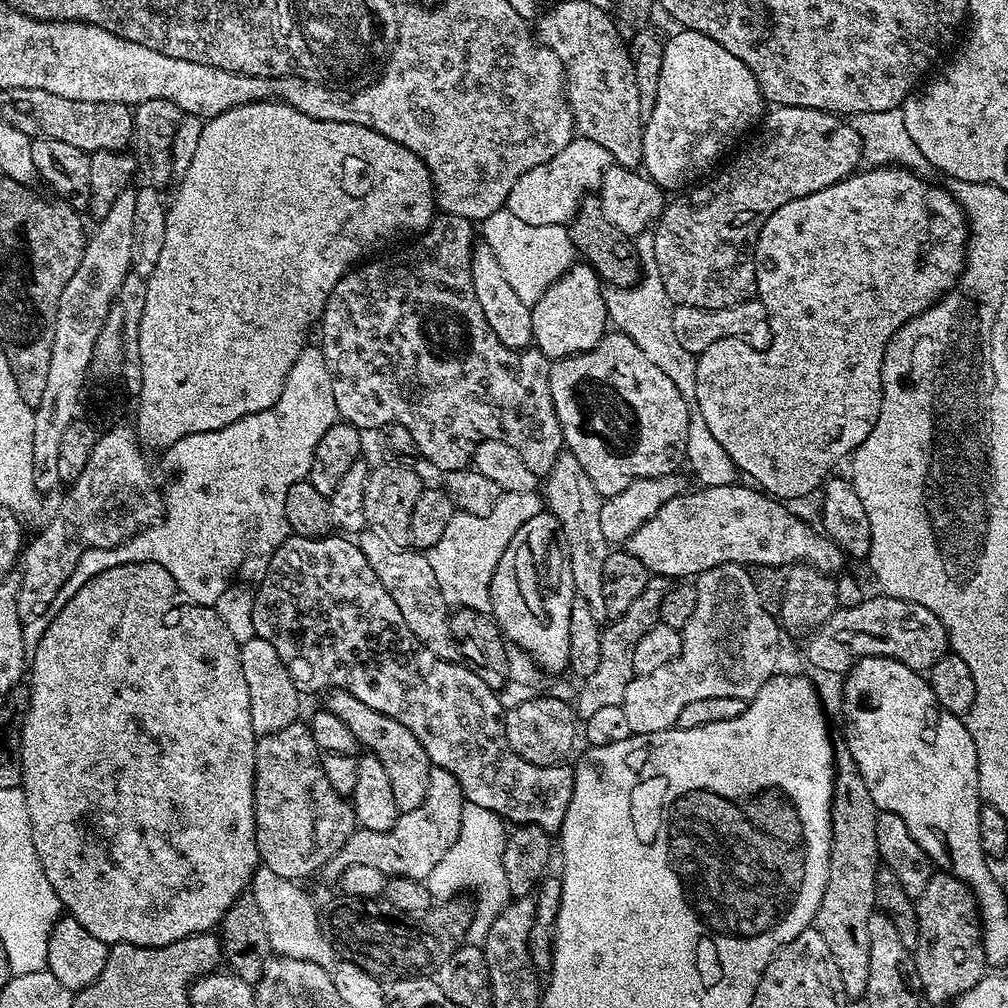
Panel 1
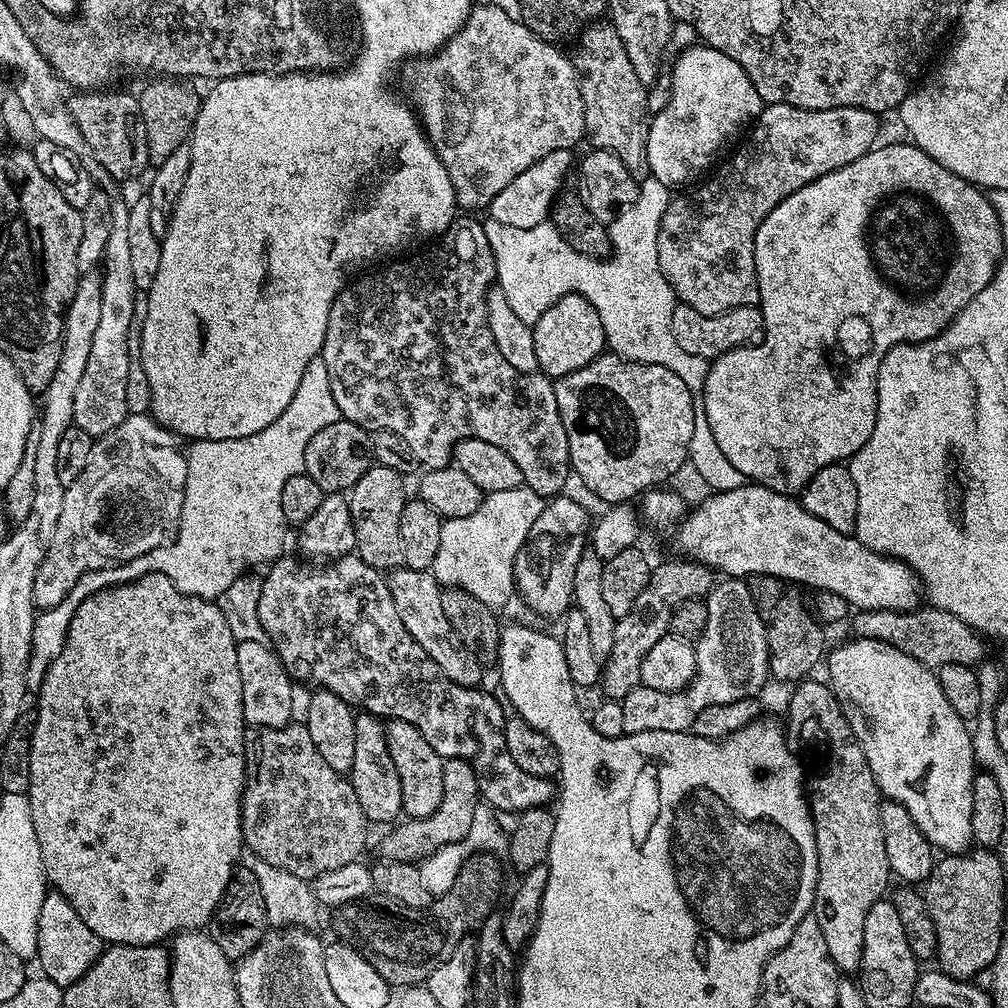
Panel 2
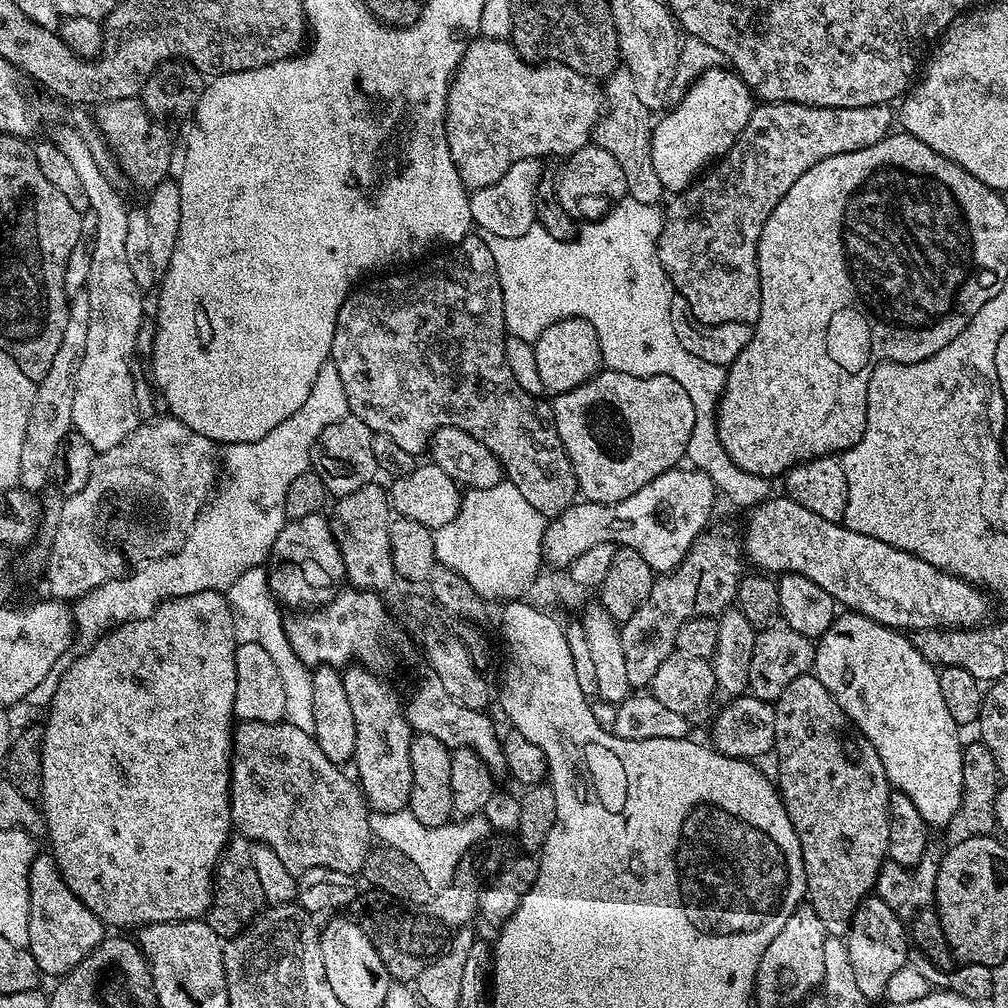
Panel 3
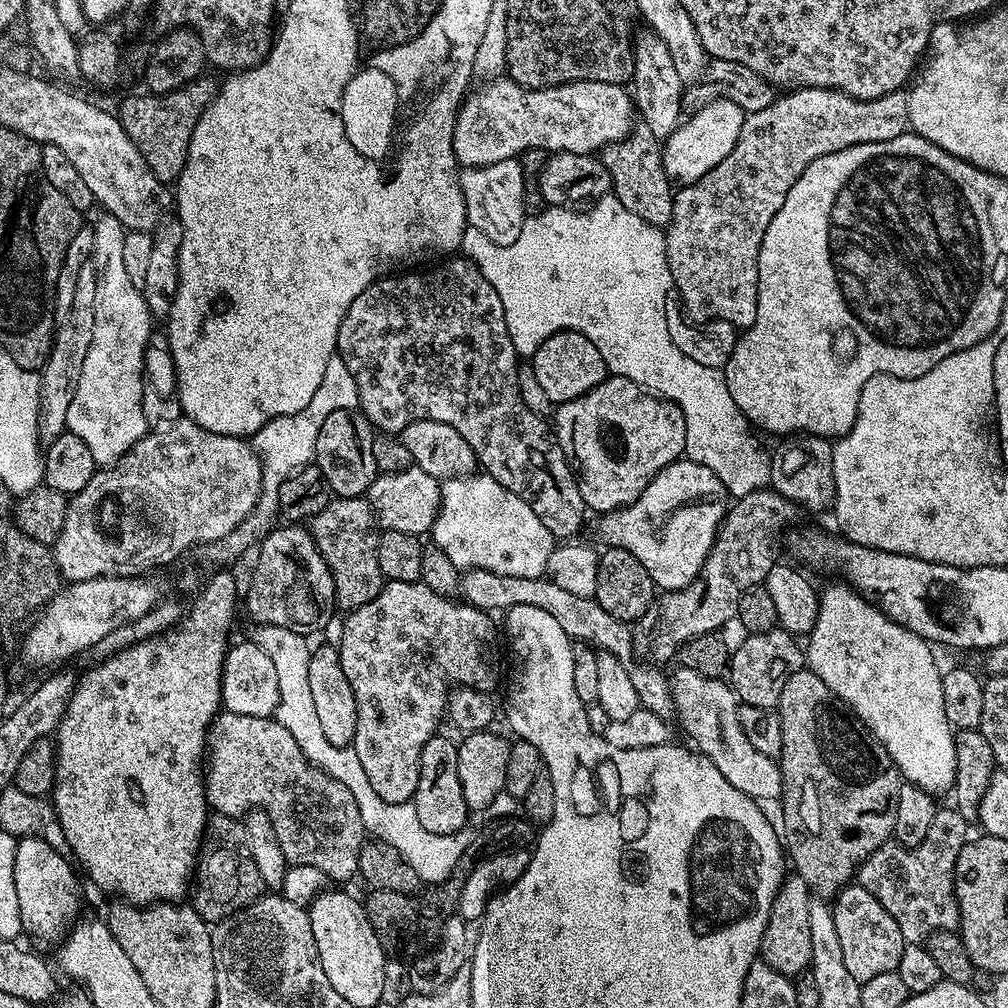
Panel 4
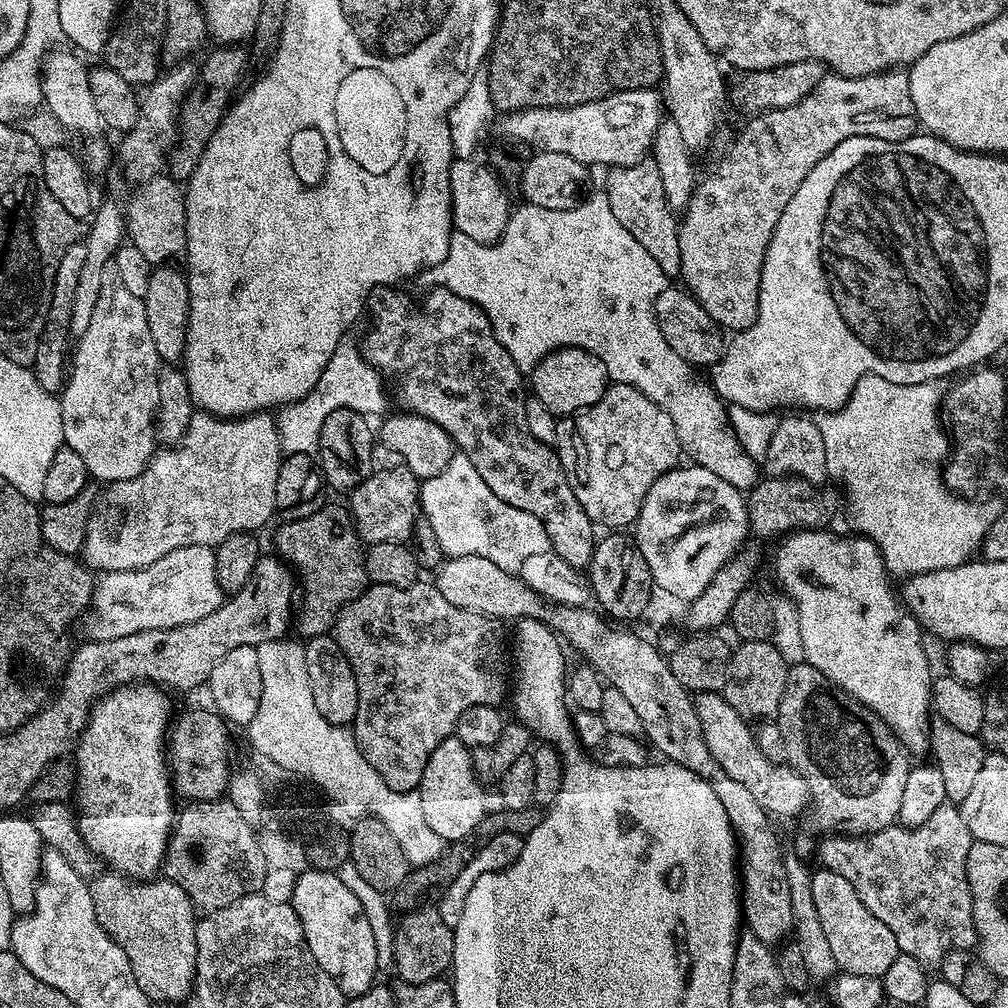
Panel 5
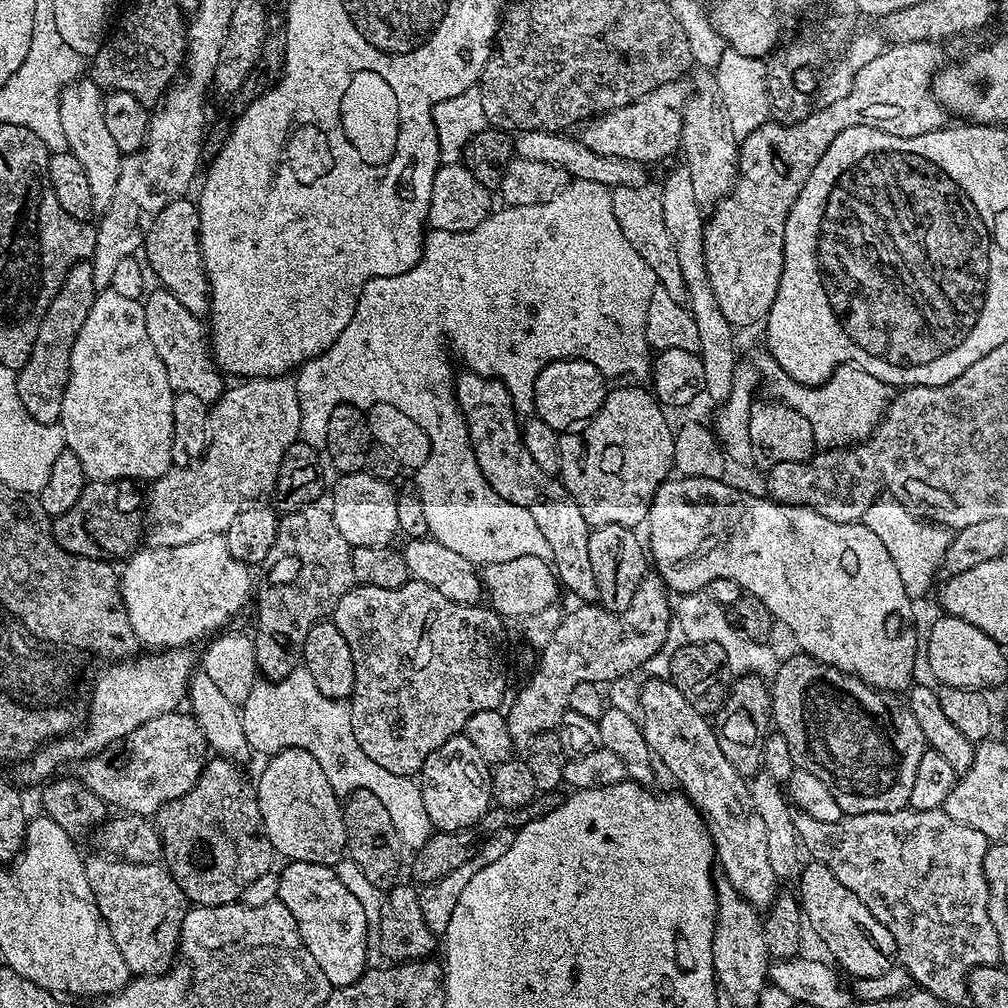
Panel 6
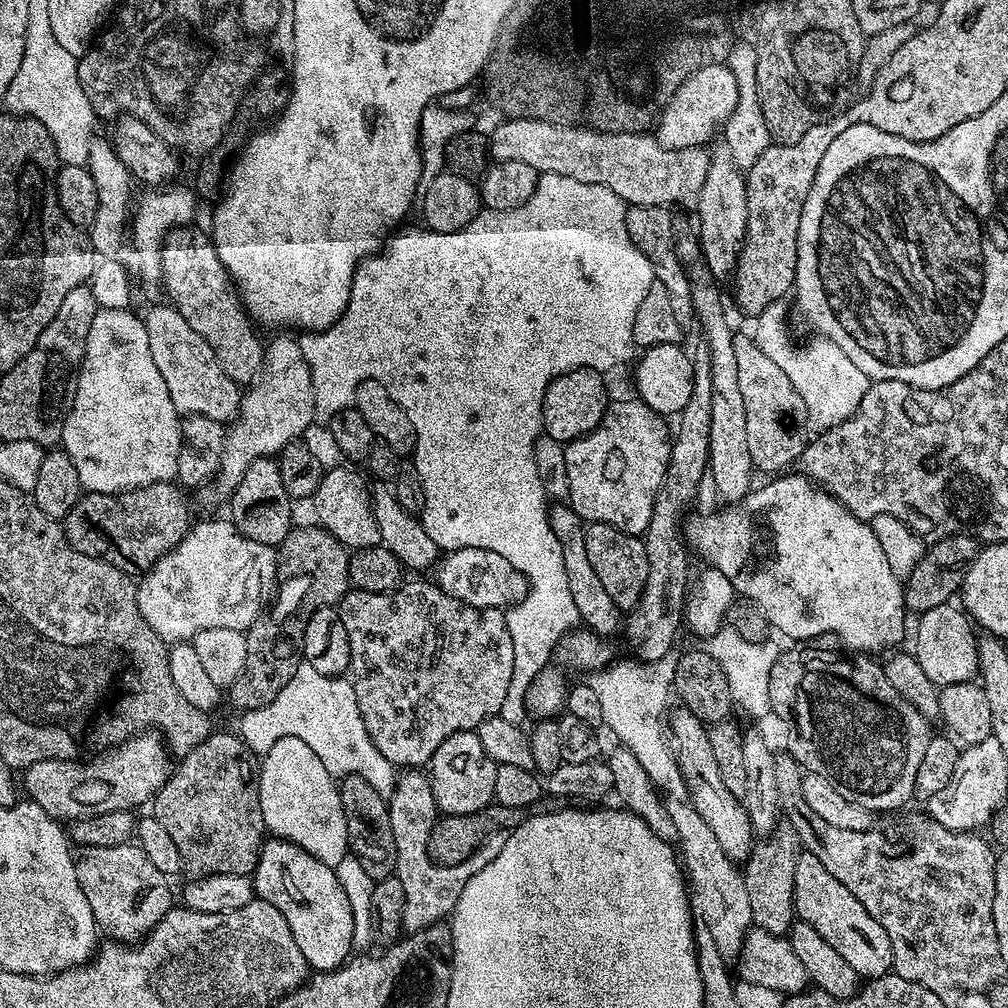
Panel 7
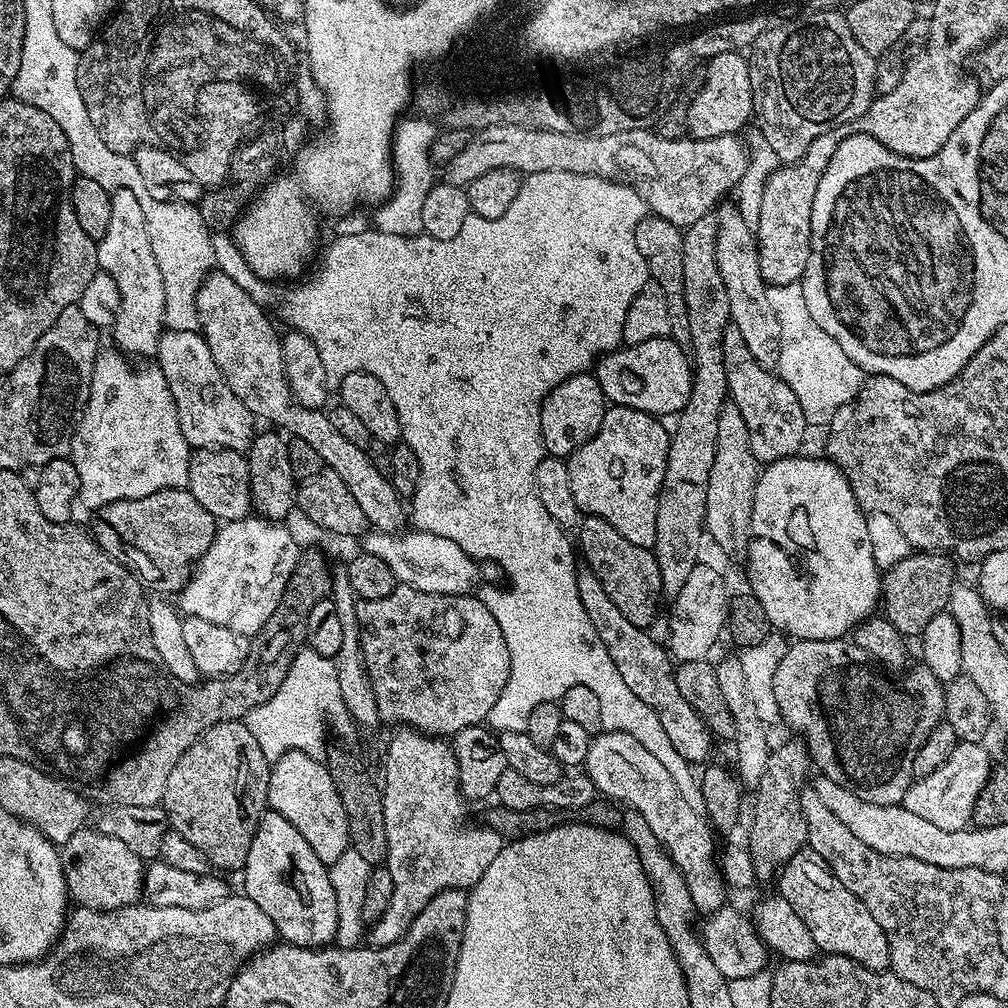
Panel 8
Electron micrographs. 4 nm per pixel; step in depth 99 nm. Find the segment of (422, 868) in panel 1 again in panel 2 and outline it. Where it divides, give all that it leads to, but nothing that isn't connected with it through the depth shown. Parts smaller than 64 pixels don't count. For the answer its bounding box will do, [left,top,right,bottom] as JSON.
[383,758,482,862]

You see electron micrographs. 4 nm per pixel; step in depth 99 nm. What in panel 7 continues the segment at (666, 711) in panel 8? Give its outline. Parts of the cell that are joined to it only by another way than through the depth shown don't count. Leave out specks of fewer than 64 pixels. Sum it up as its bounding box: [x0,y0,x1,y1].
[548,502,622,638]

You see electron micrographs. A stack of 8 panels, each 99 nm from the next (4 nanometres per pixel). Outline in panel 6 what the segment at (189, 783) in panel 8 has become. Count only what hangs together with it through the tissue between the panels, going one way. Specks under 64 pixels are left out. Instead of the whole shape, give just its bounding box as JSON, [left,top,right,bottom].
[154,758,274,905]

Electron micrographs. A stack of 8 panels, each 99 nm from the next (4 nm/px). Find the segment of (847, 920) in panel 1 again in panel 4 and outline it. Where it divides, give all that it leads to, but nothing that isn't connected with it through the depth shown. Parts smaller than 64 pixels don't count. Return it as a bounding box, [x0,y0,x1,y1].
[778,670,902,898]

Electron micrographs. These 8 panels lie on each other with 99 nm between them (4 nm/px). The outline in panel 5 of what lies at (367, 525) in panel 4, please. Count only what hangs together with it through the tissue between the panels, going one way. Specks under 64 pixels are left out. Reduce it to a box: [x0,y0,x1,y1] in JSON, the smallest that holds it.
[276,506,370,638]

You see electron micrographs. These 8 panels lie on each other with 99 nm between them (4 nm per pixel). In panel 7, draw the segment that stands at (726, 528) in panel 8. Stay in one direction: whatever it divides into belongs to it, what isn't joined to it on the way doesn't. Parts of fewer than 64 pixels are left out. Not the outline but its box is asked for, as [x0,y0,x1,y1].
[676,235,754,502]

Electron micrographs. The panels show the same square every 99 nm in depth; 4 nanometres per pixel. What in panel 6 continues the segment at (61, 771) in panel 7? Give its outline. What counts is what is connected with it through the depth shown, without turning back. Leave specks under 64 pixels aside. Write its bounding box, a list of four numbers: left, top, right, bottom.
[79,710,210,818]

